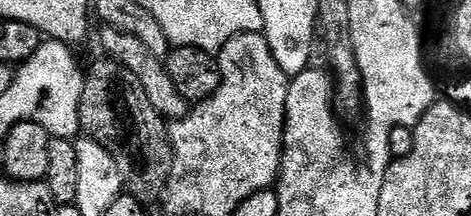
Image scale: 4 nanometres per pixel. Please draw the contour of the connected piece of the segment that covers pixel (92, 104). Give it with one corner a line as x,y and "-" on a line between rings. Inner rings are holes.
100,60
87,69
83,99
79,103
81,133
111,154
130,194
138,199
145,199
148,193
160,194
166,188
173,162
166,118
151,107
147,91
143,91
139,79
127,67
117,61

